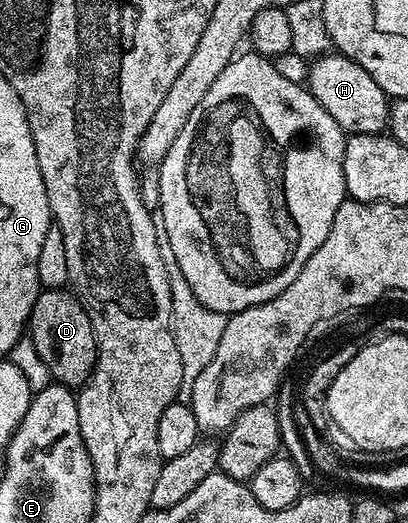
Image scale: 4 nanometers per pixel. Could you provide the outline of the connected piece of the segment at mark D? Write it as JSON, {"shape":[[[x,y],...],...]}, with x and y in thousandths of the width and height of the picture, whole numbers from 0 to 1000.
{"shape":[[[162,551],[105,553],[76,589],[71,644],[96,690],[127,713],[142,734],[201,740],[213,734],[233,706],[233,635],[208,587]]]}

